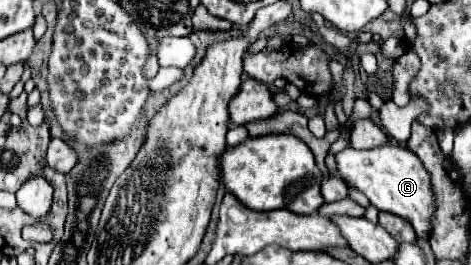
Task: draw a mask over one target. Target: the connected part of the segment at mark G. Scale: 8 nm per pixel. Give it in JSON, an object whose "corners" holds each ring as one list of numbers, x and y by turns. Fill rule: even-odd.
{"corners":[[387,142,371,150,357,150,347,146,343,152,335,156,335,160,337,160,339,176,351,188,363,192,377,210,391,212,409,220,419,238,429,238,429,230,431,230,429,220,435,210,431,196,431,182,421,160,411,150,393,142]]}

